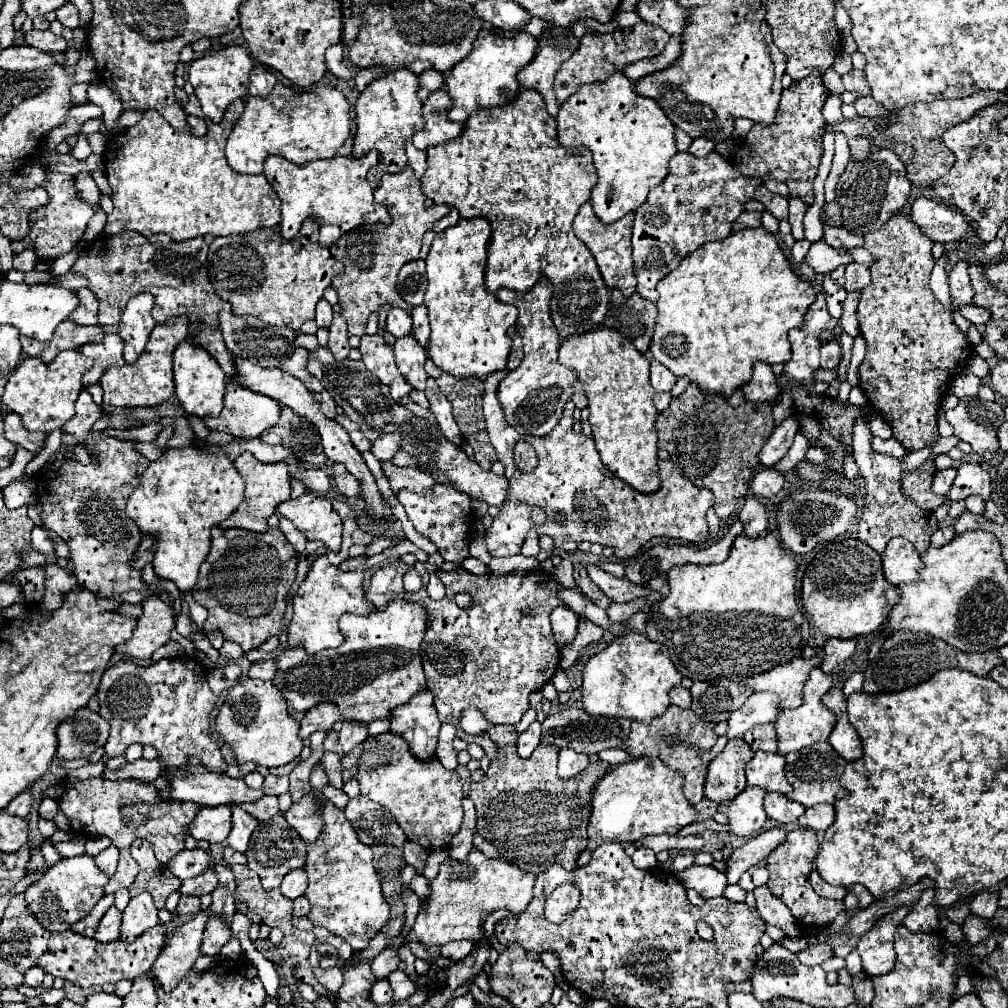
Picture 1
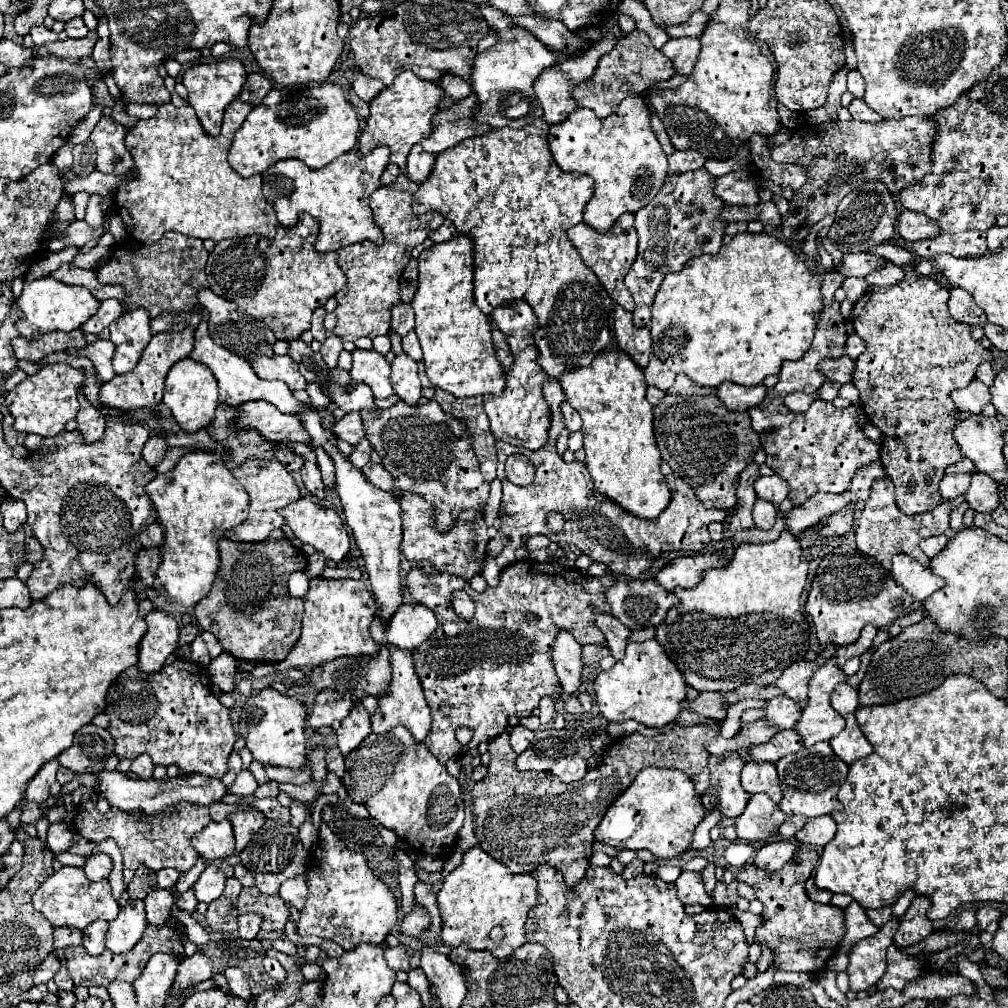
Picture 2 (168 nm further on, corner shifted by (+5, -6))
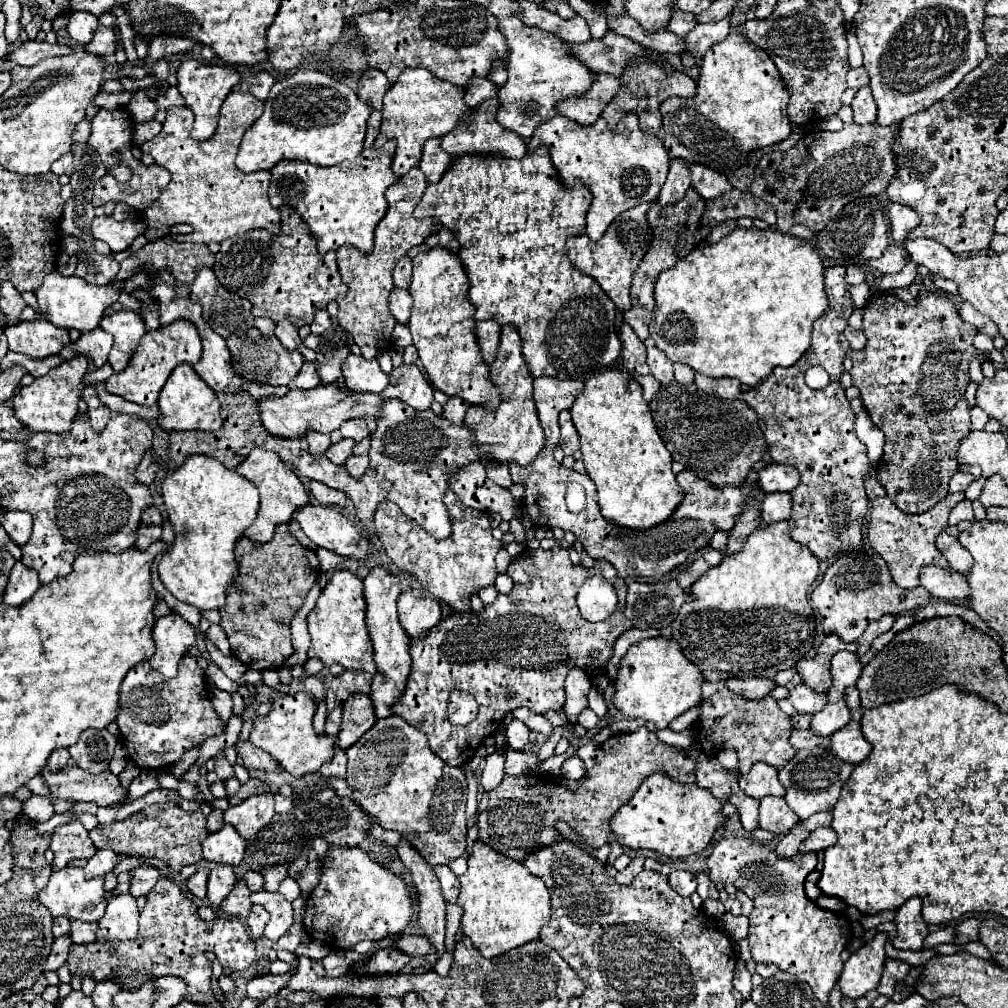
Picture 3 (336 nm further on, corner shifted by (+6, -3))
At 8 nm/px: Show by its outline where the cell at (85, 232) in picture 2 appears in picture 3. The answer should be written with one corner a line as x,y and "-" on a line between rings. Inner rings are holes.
101,216
101,218
95,218
91,226
93,238
107,242
113,252
125,250
143,232
145,232
145,224
135,218
117,222
113,216

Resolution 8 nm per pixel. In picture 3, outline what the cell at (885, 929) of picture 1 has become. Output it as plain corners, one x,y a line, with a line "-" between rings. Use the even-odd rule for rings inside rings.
879,932
871,942
863,944
857,952
849,956
839,978
839,986
845,996
855,1000
859,996
865,996
869,990
877,988
883,972
883,962
887,958
885,942
887,934

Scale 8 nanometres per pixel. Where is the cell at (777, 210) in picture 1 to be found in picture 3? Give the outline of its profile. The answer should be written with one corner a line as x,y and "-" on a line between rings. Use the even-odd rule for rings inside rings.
689,164
689,170
691,170
691,184
701,194
701,198
717,198
719,194
725,194
727,190
733,188
727,176
717,170
709,170
701,164

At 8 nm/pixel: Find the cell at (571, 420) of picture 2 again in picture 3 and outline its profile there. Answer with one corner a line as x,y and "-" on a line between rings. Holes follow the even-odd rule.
569,410
559,412
559,426
561,426
559,444
561,444
563,452
565,454
575,454
579,450
579,434
577,434
577,430
573,426
573,420
571,420

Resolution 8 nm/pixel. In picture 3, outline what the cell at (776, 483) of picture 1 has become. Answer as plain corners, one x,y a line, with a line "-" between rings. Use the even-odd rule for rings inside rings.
769,464
759,474
759,486
769,492
791,492
799,484
799,472
789,464

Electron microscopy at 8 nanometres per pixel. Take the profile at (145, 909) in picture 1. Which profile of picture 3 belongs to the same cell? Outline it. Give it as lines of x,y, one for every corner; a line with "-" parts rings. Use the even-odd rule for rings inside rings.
119,894
109,898
107,910
103,918
97,922
99,932
97,938
107,942
127,942
137,936
137,920
139,910
137,902
131,894

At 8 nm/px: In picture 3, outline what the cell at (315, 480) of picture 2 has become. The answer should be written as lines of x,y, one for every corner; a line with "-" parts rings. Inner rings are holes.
309,480
309,494
313,496
313,500
317,500
319,504
337,504
337,506
345,506
347,496
341,490
333,490
317,480

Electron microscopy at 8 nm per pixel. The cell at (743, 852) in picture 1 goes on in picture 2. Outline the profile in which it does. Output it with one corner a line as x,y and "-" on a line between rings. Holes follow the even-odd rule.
776,841
776,843
768,843
762,849
758,849
754,863
758,865
758,869
766,869
766,871
778,871
784,867
784,863
790,861
790,857
794,855
796,845
792,841

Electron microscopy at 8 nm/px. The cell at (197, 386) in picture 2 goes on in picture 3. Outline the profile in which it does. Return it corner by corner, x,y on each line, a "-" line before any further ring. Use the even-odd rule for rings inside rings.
179,364
173,370
173,374
169,376
169,380
165,382
165,386
163,386
161,394
159,394
157,406
161,410
159,426
165,432
173,432
173,430
205,430
205,432
213,432
213,430
217,430
221,426
217,396
201,378
197,378
197,372
193,370
191,364

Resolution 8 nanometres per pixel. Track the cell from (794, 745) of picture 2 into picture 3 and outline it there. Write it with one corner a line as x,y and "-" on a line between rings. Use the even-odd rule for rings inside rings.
793,730
789,736
789,742
795,750
805,750
805,748
815,748
815,746
825,746
829,748
829,738
819,738
811,730

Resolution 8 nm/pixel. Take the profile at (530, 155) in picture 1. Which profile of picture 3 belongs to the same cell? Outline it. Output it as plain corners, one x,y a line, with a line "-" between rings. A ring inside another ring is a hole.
539,146
535,152
527,152
521,160
511,160
505,158
503,154
491,152
491,154
463,154
457,156
453,160
453,164
445,170
445,174
441,176
441,180
437,184
429,184
421,202
415,206
415,218
425,218
425,216
435,216
441,220
443,226
447,226
449,230
453,230
461,242
461,250
459,250
459,258
465,266
465,272
469,276
471,288
469,288
469,300
473,302
473,306
477,308
475,318
477,320
495,320
499,324
513,324
519,328
521,340
523,340
523,358
531,370
531,374
537,376
555,376
561,380
587,380
593,372
613,364
621,352
621,342
615,334
615,314
617,308
613,306
611,298
601,290
601,286
597,286
597,282
585,274
581,274
567,258
565,254
565,240
573,234
581,234
585,232
585,214
587,208
591,204
591,190
585,188
583,182
575,182
571,188
567,188
559,176
557,170
549,158
549,150
545,146

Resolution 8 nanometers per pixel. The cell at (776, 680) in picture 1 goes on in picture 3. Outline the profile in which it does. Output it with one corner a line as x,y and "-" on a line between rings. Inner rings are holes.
837,638
837,644
823,644
823,650
811,658
811,660
797,660
795,670
801,674
803,684
809,686
811,690
817,690
817,694
823,694
829,686
831,686
831,674
829,674
829,666
831,666
831,656
839,650
853,650
853,644
845,644
841,642
841,638

